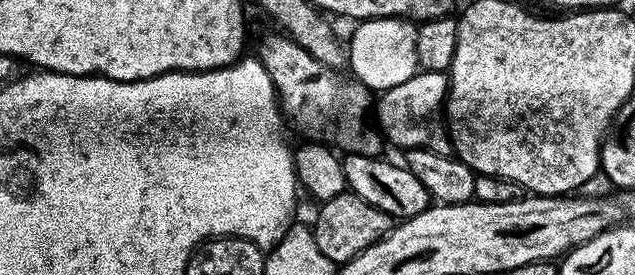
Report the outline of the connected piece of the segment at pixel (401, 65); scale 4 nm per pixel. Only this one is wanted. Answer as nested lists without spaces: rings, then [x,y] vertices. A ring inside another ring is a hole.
[[[364,19],[357,24],[358,27],[348,39],[348,67],[353,78],[371,92],[393,92],[408,77],[412,77],[419,70],[416,57],[416,33],[417,26],[408,19]]]

